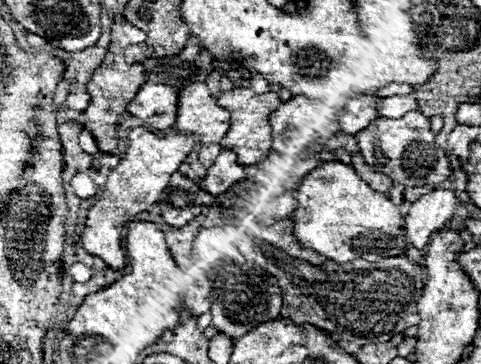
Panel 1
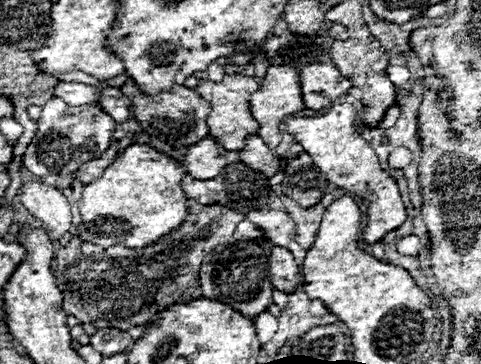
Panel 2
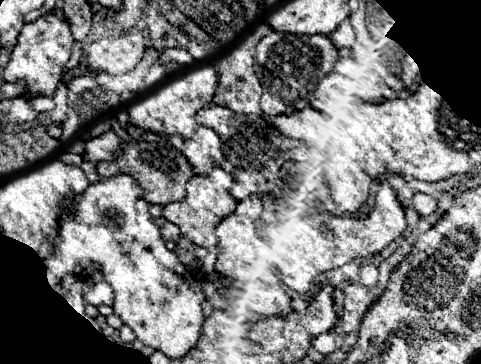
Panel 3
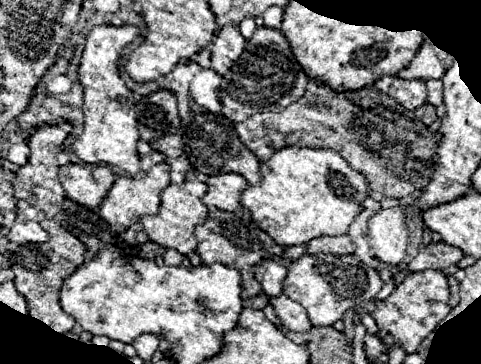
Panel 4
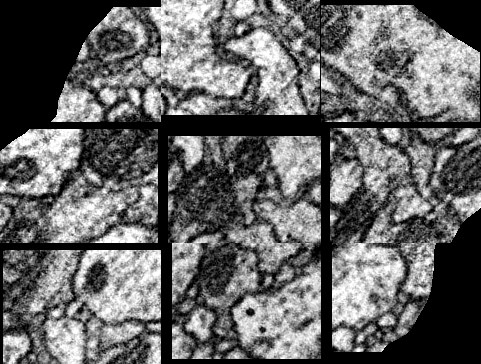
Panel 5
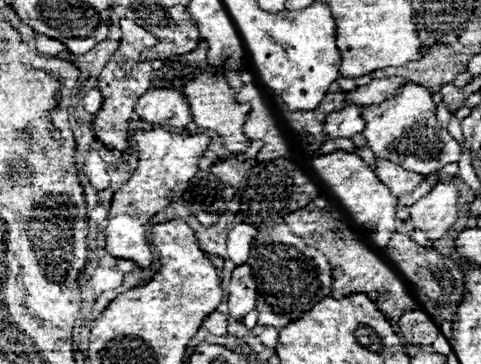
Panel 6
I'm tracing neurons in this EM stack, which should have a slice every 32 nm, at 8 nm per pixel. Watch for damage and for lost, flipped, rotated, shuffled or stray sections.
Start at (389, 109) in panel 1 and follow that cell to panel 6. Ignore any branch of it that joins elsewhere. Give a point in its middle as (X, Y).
(377, 91)

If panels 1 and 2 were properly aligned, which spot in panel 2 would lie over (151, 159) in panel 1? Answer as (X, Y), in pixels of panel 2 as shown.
(328, 137)

